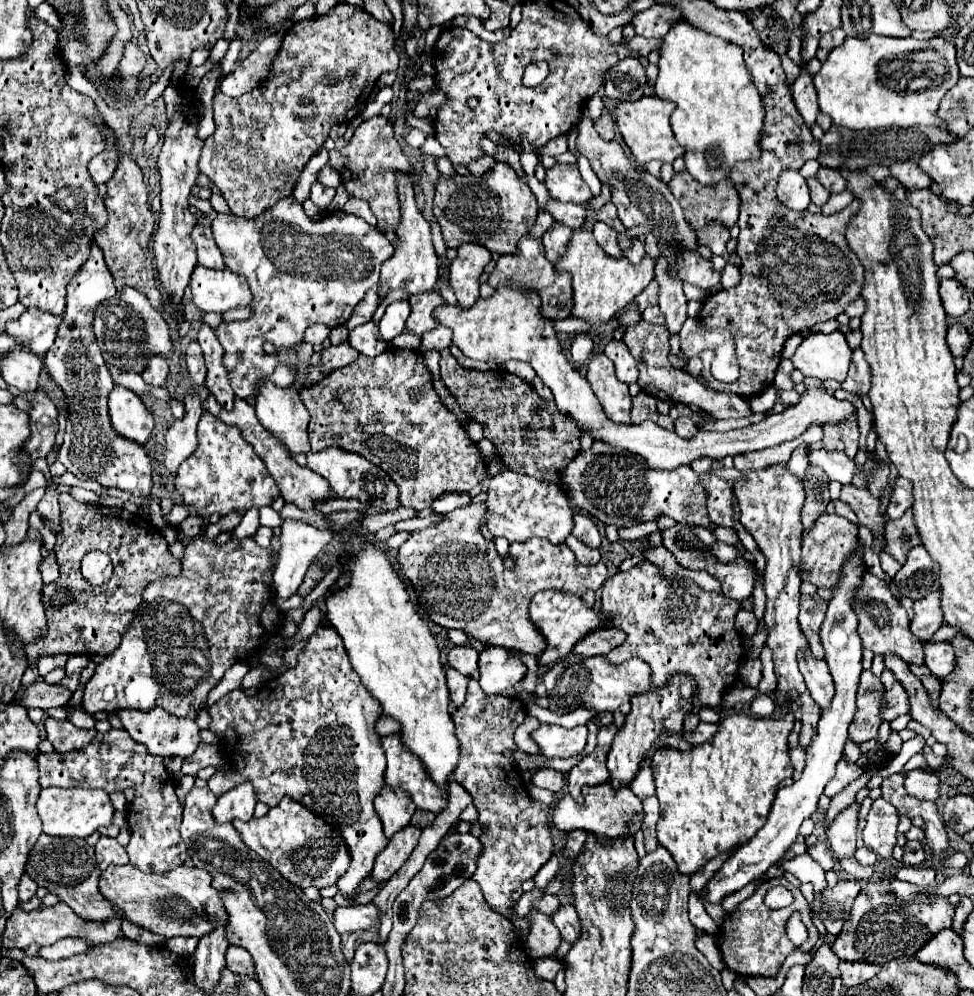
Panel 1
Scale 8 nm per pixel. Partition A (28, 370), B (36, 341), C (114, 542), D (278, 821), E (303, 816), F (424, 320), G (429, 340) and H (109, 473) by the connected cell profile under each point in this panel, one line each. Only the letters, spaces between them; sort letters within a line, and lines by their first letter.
A
B
C
D E
F
G
H

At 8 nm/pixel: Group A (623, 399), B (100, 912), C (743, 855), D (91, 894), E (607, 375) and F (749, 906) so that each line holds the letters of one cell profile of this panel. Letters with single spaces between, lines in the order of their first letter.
A E
B D
C
F

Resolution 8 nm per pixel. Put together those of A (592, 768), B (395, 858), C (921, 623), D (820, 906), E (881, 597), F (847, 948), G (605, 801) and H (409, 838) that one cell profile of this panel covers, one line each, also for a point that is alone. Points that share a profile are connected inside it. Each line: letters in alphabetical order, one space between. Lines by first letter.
A
B H
C
D
E
F
G

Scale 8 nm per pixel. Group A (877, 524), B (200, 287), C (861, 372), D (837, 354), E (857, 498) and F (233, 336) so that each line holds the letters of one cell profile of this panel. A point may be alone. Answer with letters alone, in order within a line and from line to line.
A E
B
C
D
F

